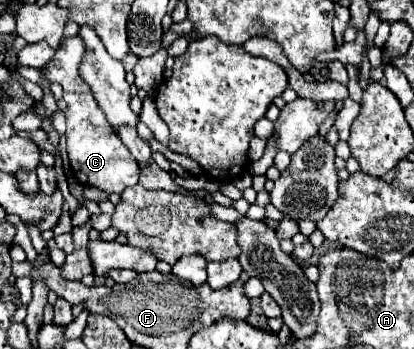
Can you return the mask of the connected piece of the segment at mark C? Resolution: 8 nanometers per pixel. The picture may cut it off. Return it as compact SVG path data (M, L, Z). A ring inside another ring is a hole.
M76 35L66 38L62 48L55 52L46 64L48 80L57 82L63 88L63 99L68 102L66 110L66 142L68 142L68 158L74 178L80 184L96 186L108 194L122 194L128 186L134 186L138 182L138 162L134 156L130 156L128 148L122 144L118 134L110 128L106 116L102 116L102 110L98 104L94 104L94 94L90 92L90 86L79 76L85 46L82 39Z

